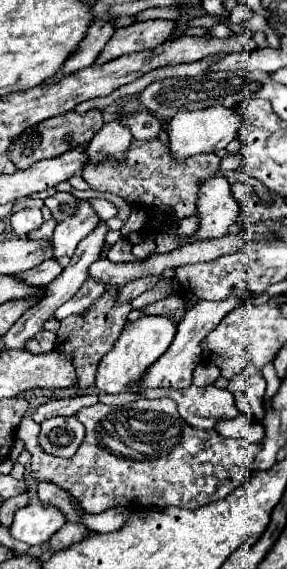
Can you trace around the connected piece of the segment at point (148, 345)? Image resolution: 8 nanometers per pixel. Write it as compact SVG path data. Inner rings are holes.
M146 315L146 317L136 319L134 323L128 323L122 335L118 337L116 345L112 347L112 351L106 353L104 359L100 361L98 375L96 375L96 387L102 393L110 393L110 395L130 393L132 385L136 385L136 381L144 377L144 369L148 369L148 365L152 365L156 357L164 355L164 349L168 349L174 335L176 335L176 323L168 317Z

